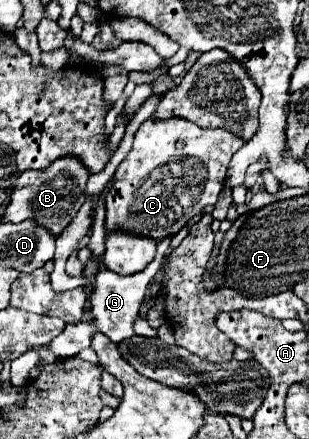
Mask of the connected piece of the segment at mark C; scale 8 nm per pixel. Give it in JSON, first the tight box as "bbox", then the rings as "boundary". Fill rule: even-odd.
{"bbox":[106,117,246,239],"boundary":[[[182,117],[146,119],[136,131],[130,153],[116,169],[114,187],[106,195],[106,229],[112,229],[112,225],[124,225],[124,229],[132,229],[132,233],[144,233],[144,237],[152,239],[164,239],[178,233],[180,227],[202,213],[206,205],[216,203],[218,193],[224,187],[226,165],[232,153],[236,153],[244,143],[246,141],[242,137],[236,137],[224,129],[200,129],[196,123]]]}

